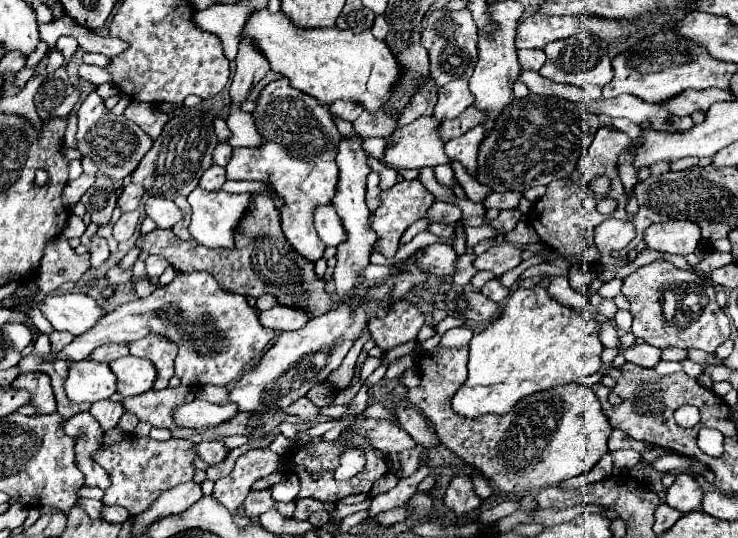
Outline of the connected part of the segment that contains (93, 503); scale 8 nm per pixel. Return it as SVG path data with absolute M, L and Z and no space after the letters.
M78 498L78 502L76 504L80 504L84 510L86 510L86 514L90 516L90 518L100 518L102 516L102 502L100 500L88 500L88 498Z

